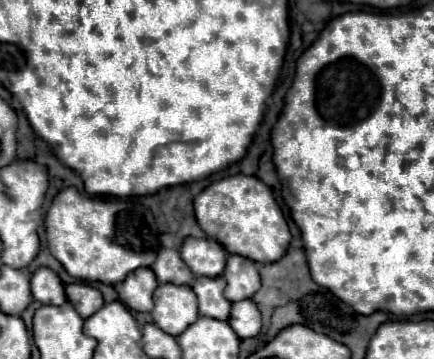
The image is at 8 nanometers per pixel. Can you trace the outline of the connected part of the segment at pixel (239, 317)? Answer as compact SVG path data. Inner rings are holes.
M252 299L232 303L228 323L230 323L230 327L236 331L236 335L240 339L256 337L260 333L260 329L262 329L262 317L260 317L260 311L258 311L258 307L256 307L256 303Z

